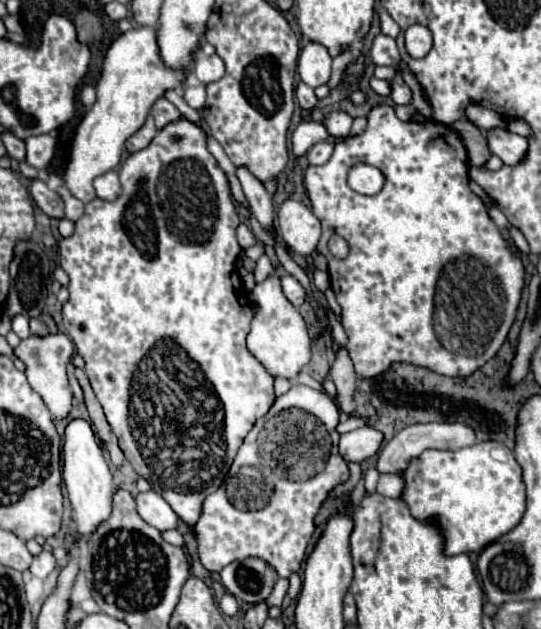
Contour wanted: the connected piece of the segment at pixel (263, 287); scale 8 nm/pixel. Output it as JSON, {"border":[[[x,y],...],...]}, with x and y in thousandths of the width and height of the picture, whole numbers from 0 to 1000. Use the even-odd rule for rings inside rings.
{"border":[[[497,437],[486,450],[475,450],[468,459],[471,475],[471,504],[464,510],[464,526],[457,533],[457,555],[468,561],[468,568],[497,590],[501,599],[527,599],[534,606],[545,606],[556,587],[575,571],[575,539],[564,520],[560,504],[553,494],[530,479],[530,472],[519,463],[519,450],[512,440]]]}

